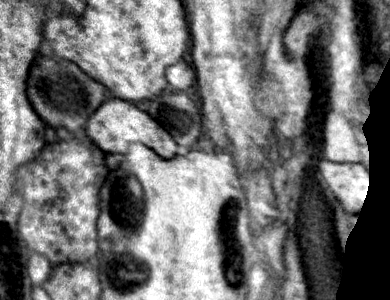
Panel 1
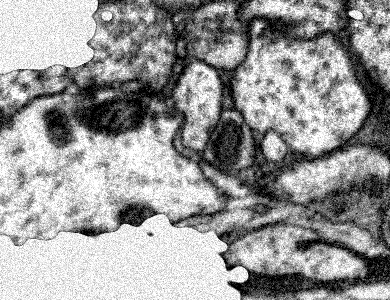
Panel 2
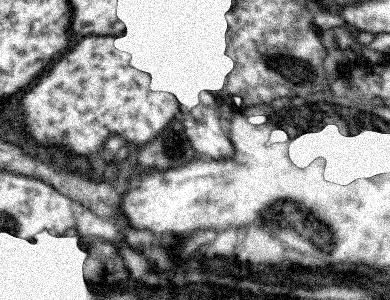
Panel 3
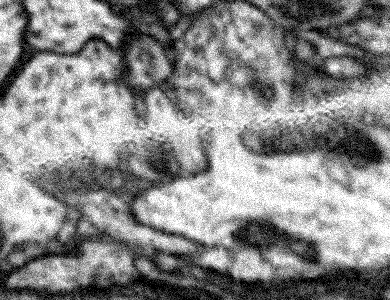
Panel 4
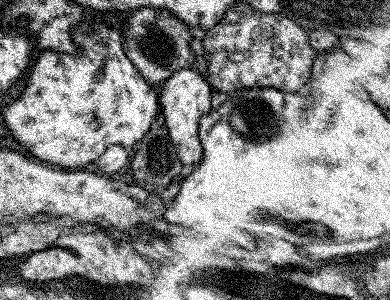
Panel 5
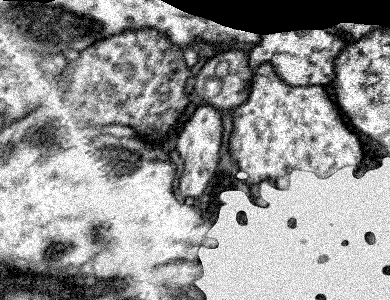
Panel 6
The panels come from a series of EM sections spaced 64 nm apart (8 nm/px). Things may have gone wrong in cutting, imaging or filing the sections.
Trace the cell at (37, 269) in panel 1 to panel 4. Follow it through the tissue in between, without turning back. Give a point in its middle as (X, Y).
(304, 51)

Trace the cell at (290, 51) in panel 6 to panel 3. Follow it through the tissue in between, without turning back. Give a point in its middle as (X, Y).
(103, 7)

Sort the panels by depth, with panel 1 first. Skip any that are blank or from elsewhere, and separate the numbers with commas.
1, 5, 2, 6, 4, 3

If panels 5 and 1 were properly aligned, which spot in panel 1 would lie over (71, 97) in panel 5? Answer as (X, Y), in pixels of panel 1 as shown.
(122, 20)

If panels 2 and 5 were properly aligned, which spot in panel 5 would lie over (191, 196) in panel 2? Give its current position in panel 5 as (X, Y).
(188, 212)

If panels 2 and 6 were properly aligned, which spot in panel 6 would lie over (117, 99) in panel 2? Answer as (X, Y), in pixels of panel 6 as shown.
(120, 142)

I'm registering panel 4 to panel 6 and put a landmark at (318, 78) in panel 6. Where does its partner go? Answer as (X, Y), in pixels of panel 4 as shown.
(35, 42)

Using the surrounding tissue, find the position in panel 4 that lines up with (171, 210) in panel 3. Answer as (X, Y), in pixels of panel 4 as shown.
(165, 217)

